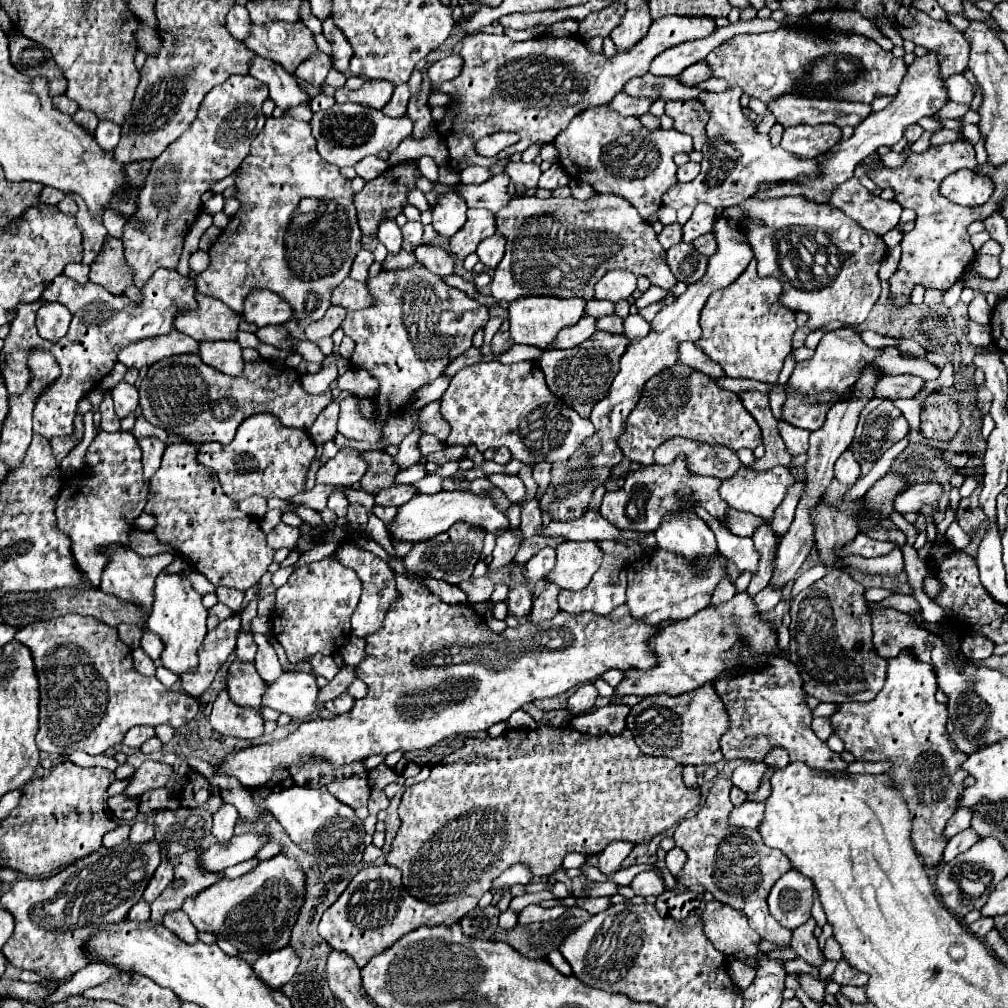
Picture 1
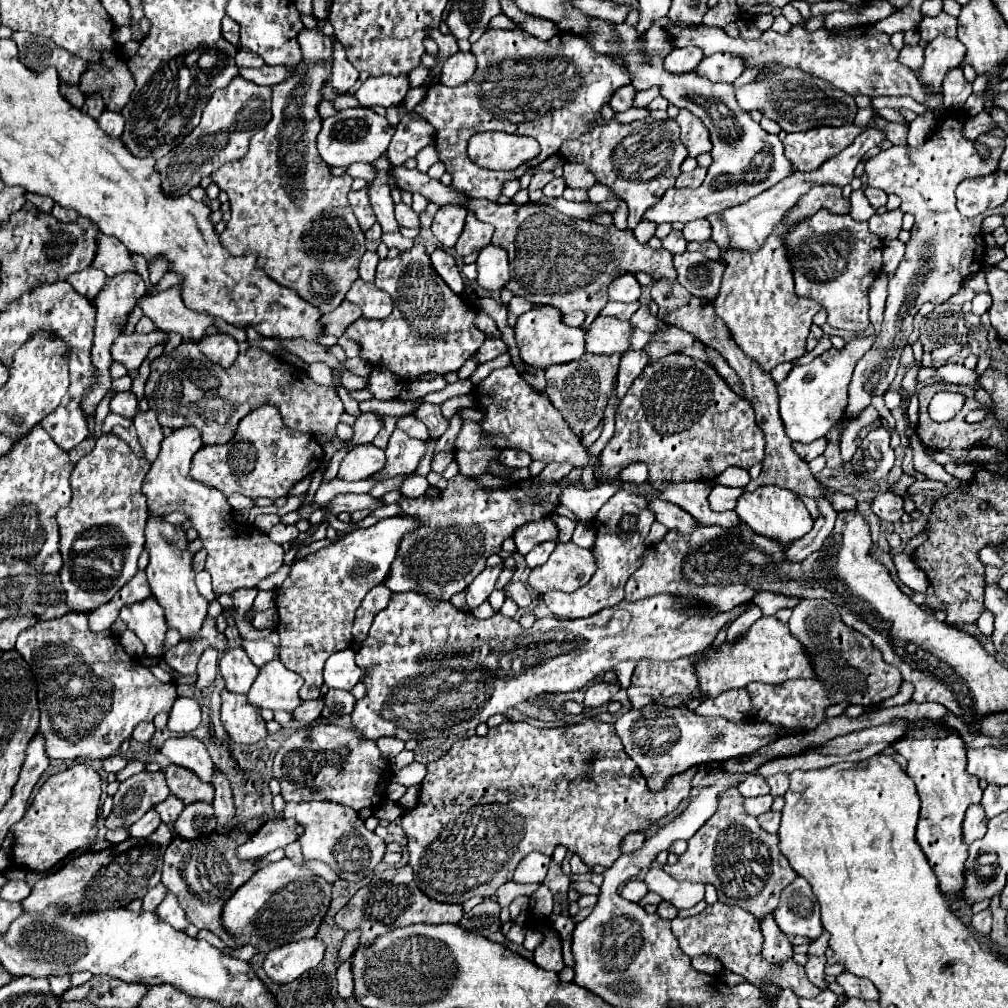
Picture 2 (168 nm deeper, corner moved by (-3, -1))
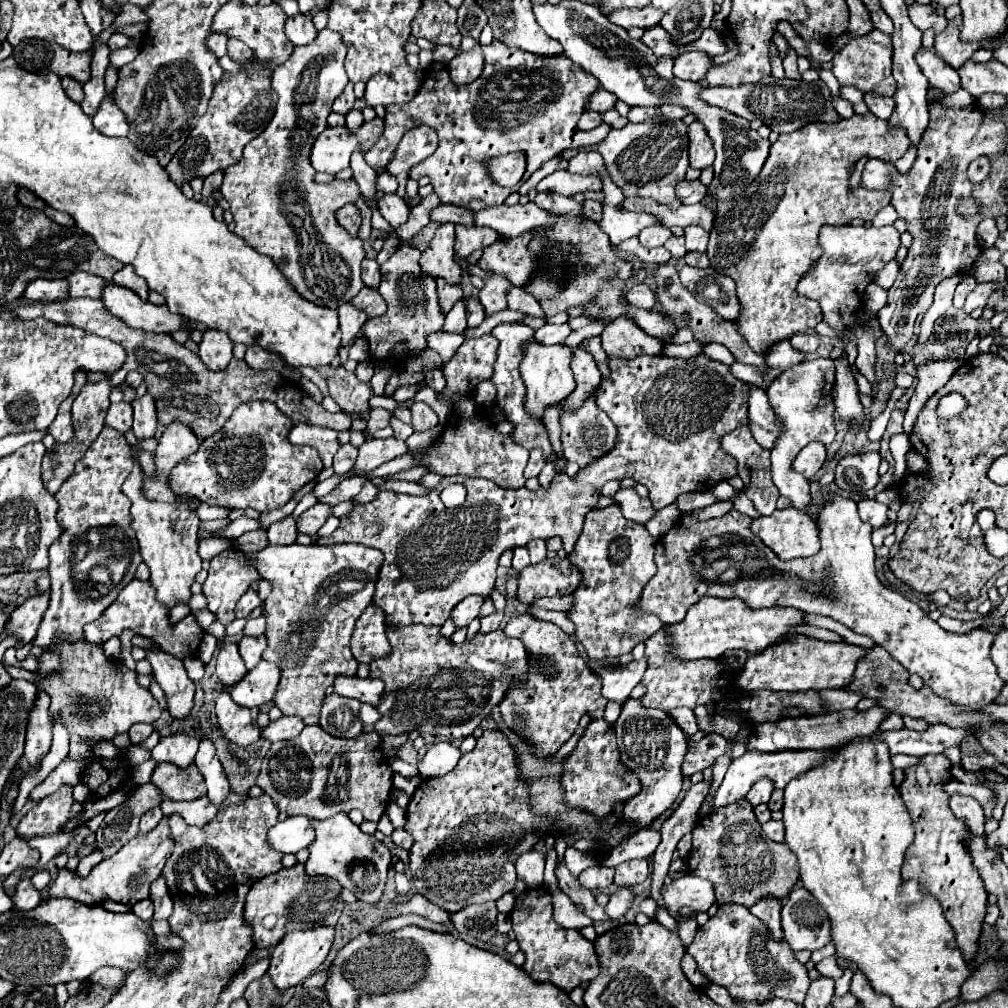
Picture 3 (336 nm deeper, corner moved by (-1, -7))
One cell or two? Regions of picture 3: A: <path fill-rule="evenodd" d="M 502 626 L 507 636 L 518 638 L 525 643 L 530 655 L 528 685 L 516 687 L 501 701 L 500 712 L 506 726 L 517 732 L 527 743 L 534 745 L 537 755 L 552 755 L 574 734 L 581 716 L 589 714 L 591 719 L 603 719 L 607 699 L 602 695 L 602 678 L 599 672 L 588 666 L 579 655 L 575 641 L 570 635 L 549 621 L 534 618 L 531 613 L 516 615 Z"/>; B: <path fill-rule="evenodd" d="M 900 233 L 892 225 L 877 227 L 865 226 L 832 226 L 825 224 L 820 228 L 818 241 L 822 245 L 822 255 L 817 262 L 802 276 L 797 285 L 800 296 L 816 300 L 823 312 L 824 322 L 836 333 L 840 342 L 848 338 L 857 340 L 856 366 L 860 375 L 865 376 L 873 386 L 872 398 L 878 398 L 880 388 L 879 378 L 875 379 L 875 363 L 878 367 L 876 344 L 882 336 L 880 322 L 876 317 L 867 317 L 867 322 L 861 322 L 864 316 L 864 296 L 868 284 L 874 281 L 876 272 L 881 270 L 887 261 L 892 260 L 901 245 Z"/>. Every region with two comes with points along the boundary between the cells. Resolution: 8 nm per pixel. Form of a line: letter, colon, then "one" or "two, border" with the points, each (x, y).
A: one
B: one

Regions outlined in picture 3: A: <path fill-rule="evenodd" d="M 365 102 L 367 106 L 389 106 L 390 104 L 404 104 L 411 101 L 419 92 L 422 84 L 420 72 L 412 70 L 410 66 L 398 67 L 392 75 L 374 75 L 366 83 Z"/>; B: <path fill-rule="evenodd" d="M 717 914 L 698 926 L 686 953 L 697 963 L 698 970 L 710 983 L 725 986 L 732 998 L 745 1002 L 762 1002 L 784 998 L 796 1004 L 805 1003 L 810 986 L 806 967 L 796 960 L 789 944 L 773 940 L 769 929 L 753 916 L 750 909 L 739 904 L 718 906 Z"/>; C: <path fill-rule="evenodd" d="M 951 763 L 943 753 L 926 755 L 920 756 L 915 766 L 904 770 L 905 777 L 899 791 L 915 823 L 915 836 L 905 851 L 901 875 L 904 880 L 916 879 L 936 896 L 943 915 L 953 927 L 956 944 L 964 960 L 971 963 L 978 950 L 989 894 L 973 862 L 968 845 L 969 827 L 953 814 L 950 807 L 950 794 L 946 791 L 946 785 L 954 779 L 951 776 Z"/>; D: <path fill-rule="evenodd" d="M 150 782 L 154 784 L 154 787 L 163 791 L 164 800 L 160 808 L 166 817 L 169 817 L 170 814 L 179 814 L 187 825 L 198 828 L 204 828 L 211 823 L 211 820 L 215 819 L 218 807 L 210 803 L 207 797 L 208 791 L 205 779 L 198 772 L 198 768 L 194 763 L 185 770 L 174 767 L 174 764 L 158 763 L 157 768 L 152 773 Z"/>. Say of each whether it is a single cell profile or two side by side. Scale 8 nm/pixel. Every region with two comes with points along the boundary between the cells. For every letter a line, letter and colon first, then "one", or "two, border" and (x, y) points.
A: one
B: one
C: one
D: two, border (206, 796), (202, 795), (186, 801), (176, 801), (164, 797)

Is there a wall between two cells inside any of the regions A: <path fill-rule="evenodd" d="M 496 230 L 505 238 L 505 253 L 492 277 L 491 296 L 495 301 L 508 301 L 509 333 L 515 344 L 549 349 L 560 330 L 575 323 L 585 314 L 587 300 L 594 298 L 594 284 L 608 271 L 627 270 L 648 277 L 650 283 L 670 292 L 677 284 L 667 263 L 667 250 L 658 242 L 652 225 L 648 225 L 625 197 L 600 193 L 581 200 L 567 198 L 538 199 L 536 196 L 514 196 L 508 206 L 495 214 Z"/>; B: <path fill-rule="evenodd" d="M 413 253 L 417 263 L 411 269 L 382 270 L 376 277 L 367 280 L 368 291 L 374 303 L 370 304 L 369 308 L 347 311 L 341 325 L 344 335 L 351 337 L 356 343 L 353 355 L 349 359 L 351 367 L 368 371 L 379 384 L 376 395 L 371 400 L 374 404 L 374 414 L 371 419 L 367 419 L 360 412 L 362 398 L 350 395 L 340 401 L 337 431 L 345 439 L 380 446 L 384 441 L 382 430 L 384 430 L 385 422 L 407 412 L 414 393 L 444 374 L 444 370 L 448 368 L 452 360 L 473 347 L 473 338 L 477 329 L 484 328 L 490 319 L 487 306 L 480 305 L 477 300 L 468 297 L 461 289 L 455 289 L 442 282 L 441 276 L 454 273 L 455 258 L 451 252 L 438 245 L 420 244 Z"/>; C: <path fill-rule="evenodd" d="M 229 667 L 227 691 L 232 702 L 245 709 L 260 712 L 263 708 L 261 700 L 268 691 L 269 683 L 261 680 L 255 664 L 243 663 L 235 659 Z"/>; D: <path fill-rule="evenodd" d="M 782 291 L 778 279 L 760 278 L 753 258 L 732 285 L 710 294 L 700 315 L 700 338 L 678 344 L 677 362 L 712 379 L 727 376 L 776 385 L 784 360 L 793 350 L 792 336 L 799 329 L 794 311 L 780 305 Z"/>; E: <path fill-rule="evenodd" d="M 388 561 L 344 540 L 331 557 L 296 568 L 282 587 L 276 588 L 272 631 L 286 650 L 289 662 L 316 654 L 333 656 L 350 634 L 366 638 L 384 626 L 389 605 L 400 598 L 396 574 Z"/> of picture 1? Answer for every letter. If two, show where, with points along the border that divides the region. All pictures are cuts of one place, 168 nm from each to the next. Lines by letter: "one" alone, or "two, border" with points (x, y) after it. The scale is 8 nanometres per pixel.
A: two, border (587, 299), (580, 296), (524, 295), (510, 302)
B: two, border (417, 262), (428, 269), (440, 276)
C: one
D: two, border (693, 343), (707, 354), (721, 368), (725, 375)
E: two, border (331, 556), (350, 568), (357, 575), (361, 584), (358, 602), (350, 618), (351, 633)

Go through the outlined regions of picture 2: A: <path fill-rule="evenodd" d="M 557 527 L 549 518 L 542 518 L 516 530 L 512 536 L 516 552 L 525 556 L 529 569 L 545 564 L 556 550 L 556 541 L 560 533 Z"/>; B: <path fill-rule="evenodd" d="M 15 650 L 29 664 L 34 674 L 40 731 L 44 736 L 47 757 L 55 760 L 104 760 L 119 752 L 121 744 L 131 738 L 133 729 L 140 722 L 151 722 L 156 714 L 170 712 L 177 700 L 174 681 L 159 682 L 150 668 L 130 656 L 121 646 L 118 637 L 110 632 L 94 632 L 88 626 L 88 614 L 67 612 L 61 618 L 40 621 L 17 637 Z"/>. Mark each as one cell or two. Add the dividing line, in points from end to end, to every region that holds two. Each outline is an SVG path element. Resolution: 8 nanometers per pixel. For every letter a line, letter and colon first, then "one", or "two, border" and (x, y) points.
A: two, border (555, 542), (546, 540), (538, 543), (525, 556)
B: one

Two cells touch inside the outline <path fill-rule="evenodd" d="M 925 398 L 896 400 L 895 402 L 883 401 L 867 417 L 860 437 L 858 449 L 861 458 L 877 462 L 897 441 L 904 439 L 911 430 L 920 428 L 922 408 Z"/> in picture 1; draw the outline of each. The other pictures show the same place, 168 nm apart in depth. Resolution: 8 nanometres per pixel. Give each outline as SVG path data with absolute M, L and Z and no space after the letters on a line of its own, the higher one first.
M915 398L896 400L894 402L894 405L896 405L896 407L902 411L902 415L906 417L906 420L908 420L908 423L910 423L911 430L918 430L920 428L920 415L922 414L922 408L925 404L925 400L925 398Z
M883 401L867 417L864 423L862 437L860 437L858 449L861 458L864 460L877 462L897 441L904 439L911 431L910 423L902 415L902 411L894 405L894 402Z

